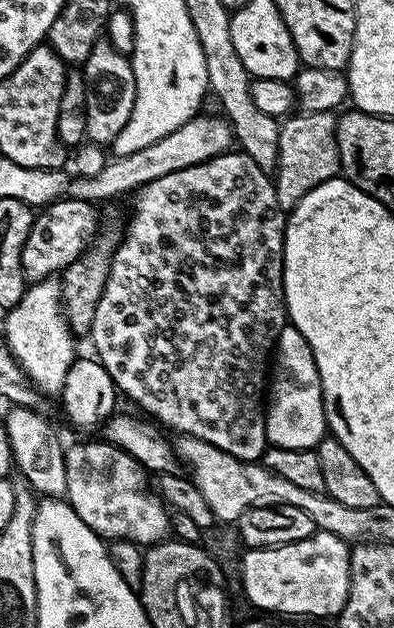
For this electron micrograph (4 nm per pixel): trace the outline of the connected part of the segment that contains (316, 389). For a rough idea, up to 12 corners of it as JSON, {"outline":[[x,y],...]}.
{"outline":[[285,324],[270,366],[268,446],[315,450],[328,430],[306,336]]}

